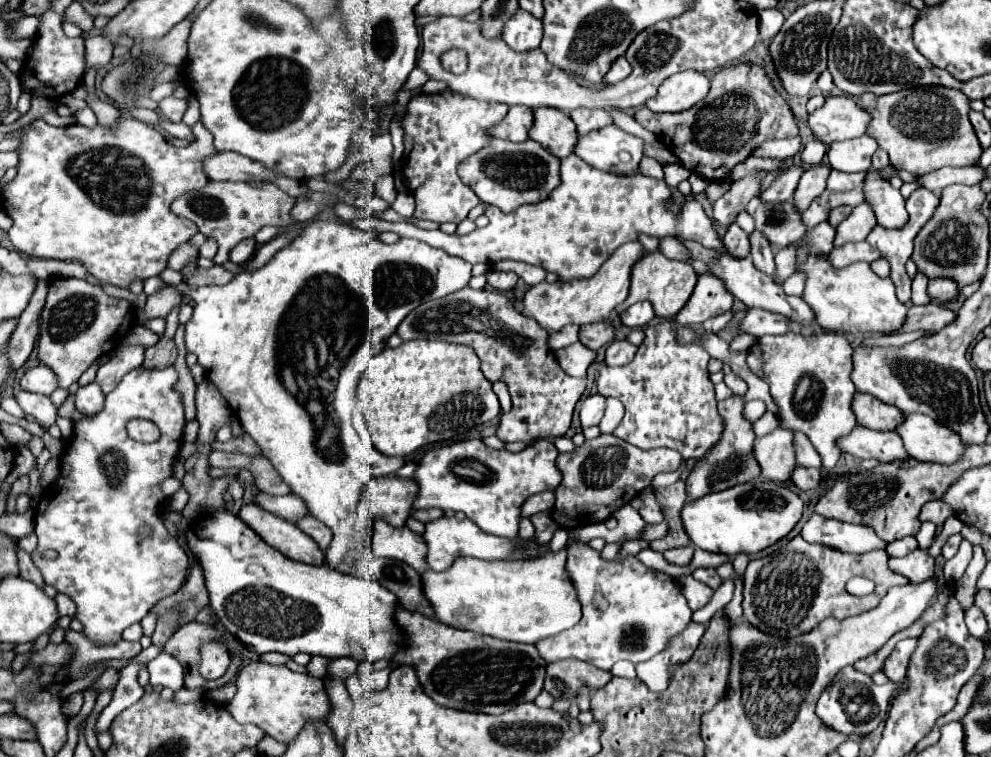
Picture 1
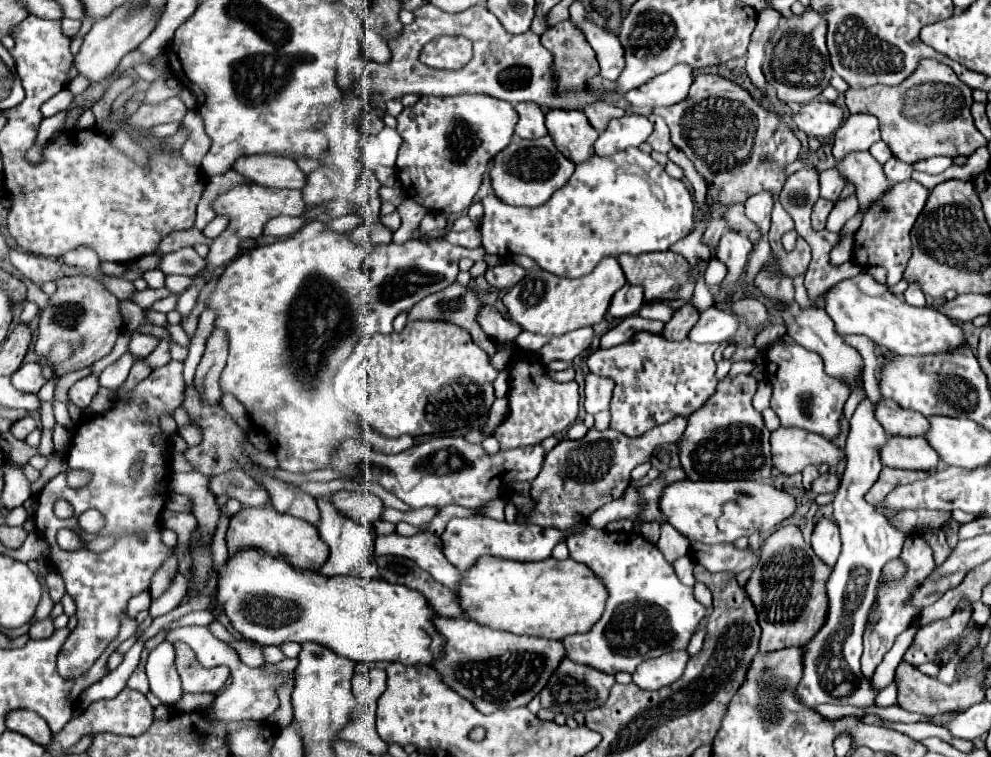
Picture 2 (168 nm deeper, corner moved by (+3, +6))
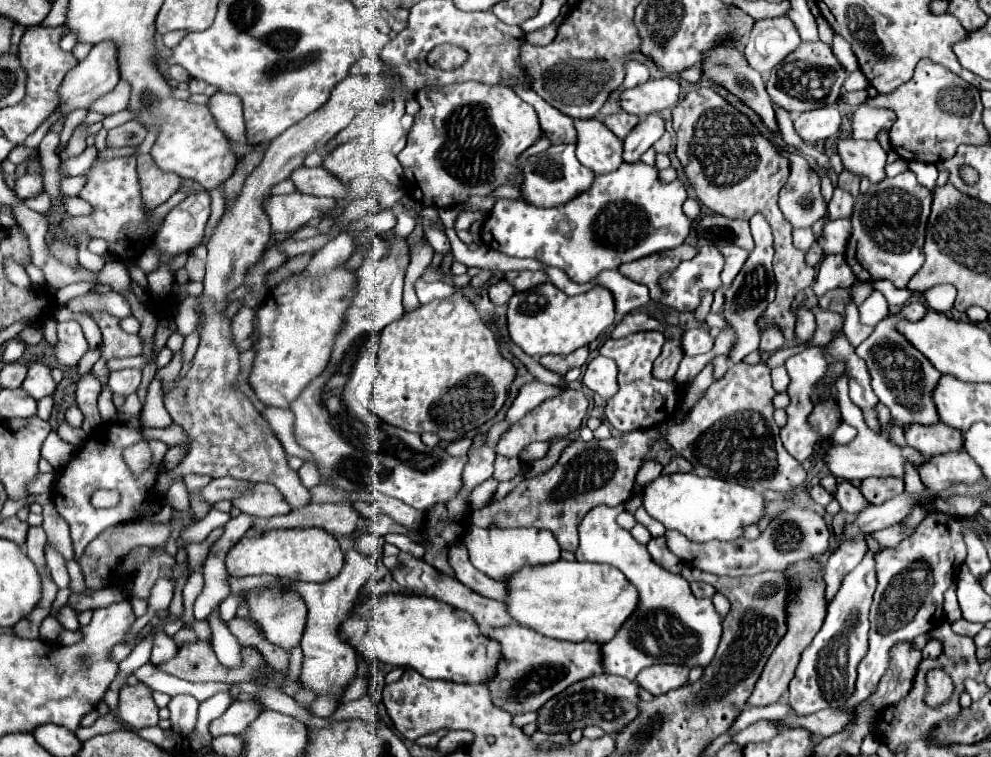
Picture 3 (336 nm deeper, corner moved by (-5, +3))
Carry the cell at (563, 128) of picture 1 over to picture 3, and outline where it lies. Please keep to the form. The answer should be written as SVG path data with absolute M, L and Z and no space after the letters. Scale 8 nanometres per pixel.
M598 119L576 121L576 131L576 155L584 167L594 173L610 173L622 165L622 141Z

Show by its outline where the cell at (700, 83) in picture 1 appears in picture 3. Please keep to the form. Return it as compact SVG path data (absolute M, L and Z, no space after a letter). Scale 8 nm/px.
M662 77L662 79L650 79L648 83L632 89L624 89L618 97L618 105L622 111L644 119L650 113L658 113L670 105L676 105L678 95L680 95L678 81Z

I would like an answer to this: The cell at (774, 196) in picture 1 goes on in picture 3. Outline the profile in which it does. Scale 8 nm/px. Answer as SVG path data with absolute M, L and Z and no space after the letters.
M754 215L750 219L750 229L752 229L752 237L754 237L754 249L748 255L744 267L740 269L740 273L734 277L732 285L724 291L726 301L724 301L724 319L732 325L736 337L738 337L738 345L734 347L730 361L738 363L742 361L748 353L758 349L760 343L760 331L756 321L760 319L760 315L766 311L768 303L774 301L776 295L776 281L774 281L774 273L772 273L772 255L774 255L774 247L772 247L772 231L764 219L764 215Z

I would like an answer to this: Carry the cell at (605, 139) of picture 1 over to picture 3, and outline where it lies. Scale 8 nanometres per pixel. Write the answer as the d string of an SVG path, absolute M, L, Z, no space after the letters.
M658 113L648 115L640 125L636 125L636 131L624 139L624 161L636 163L640 161L642 153L650 149L662 135L664 135L664 119Z

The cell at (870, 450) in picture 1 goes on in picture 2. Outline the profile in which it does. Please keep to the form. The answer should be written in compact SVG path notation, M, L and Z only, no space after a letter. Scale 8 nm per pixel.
M890 436L880 448L884 466L902 470L936 470L940 458L922 436Z

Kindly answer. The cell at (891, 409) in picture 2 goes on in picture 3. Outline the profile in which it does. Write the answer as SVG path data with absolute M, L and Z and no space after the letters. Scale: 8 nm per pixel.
M936 423L932 427L920 427L920 425L904 425L906 429L906 441L910 447L918 449L922 455L940 455L950 451L962 451L964 447L964 435L960 429L948 427L944 423Z

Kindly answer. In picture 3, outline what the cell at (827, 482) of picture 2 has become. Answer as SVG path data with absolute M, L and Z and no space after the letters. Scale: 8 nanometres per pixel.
M842 481L838 485L838 491L836 491L836 499L838 503L842 505L842 511L846 513L852 513L852 515L858 515L860 511L864 511L870 503L864 499L862 491L858 487L854 487L850 481Z

